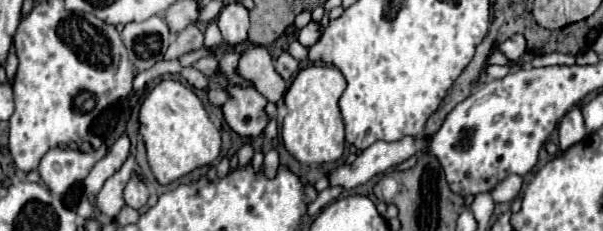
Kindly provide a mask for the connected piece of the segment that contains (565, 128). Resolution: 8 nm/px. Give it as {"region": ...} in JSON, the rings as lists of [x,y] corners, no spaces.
{"region":[[[573,106],[563,120],[559,122],[559,142],[561,142],[561,150],[571,148],[573,144],[581,142],[587,136],[585,132],[585,124],[583,124],[583,116],[581,110],[577,106]]]}

